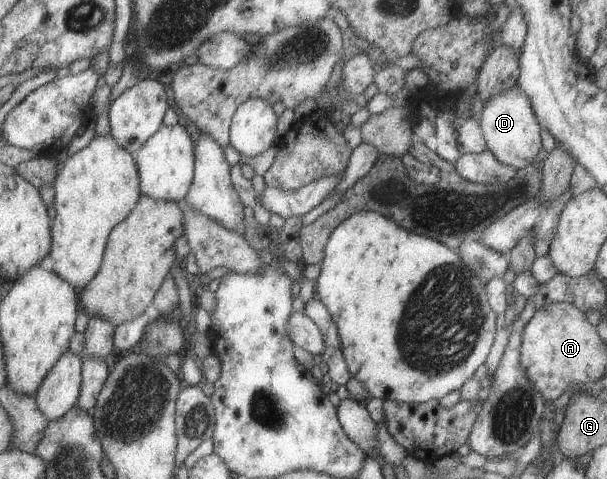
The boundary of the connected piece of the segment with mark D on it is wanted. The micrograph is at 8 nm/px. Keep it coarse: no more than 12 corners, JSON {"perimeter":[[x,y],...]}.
{"perimeter":[[518,86],[490,96],[487,150],[518,170],[541,149],[541,127]]}

